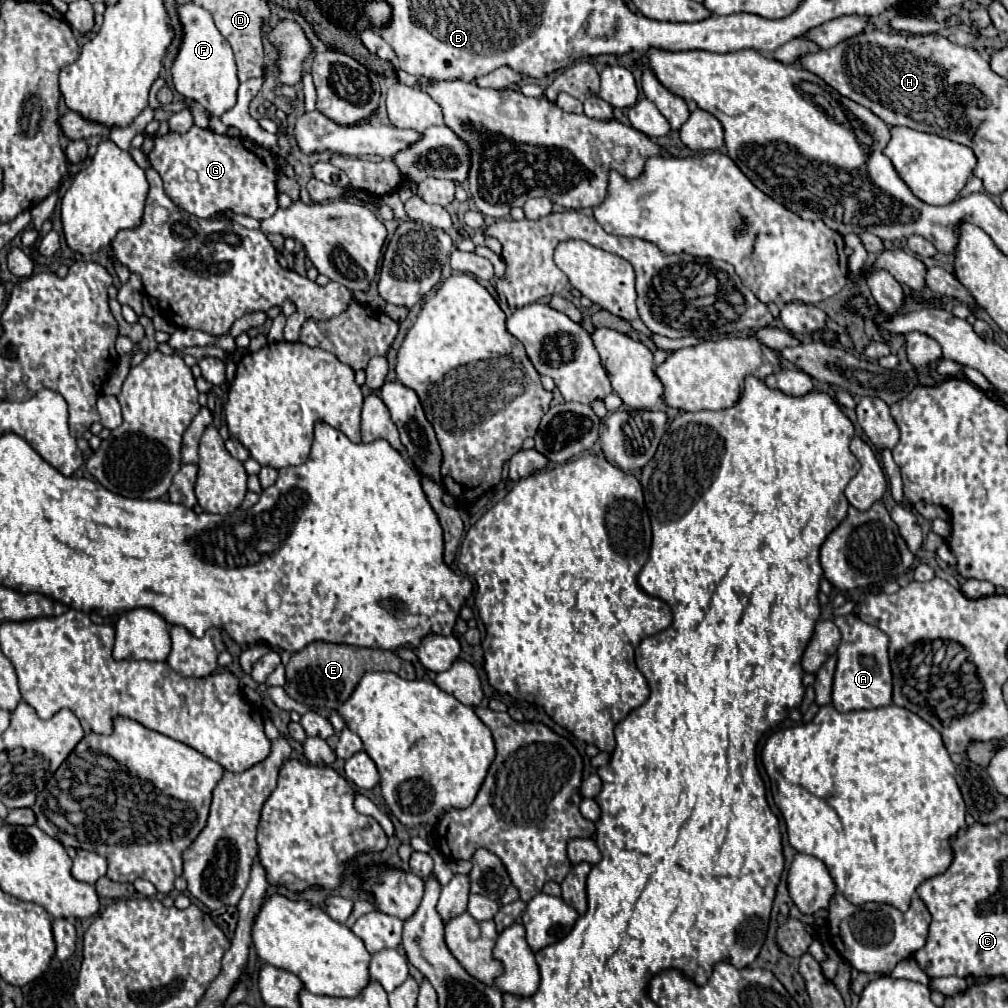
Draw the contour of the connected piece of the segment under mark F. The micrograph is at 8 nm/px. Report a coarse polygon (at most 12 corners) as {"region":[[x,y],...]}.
{"region":[[179,5],[185,35],[171,67],[211,131],[237,103],[231,45],[207,9]]}

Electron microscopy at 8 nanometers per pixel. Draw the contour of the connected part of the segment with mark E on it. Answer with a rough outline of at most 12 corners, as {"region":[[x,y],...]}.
{"region":[[313,641],[283,689],[337,709],[367,671],[415,679],[393,651]]}

